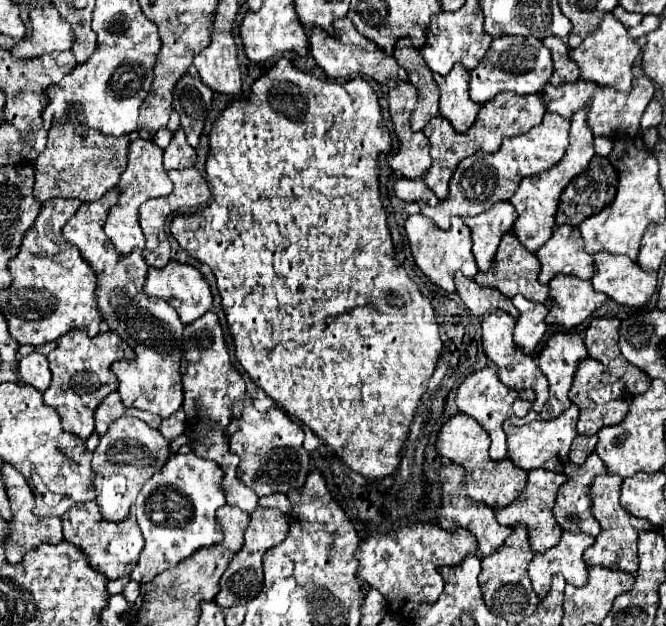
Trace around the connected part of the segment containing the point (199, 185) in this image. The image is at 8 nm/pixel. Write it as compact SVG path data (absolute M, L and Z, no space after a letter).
M187 168L187 170L171 170L169 178L173 180L173 194L177 196L177 210L179 208L191 208L199 206L209 200L211 192L207 188L207 182L203 176L197 172L197 168Z

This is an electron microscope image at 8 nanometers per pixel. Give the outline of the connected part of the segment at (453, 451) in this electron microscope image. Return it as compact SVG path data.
M461 412L451 416L449 422L443 424L443 428L437 436L437 452L443 458L449 458L449 460L461 464L467 472L467 476L465 476L467 496L473 500L485 502L491 508L507 506L515 500L515 494L521 494L521 490L527 482L527 472L519 470L519 466L515 466L509 458L503 458L499 462L491 460L487 450L489 450L487 432L479 426L479 422L475 422L475 418L461 414Z

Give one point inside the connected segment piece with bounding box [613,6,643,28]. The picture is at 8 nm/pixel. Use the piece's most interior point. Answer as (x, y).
(627, 18)

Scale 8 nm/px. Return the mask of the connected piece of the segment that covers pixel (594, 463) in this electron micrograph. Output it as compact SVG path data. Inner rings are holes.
M593 452L583 462L583 466L575 466L567 462L563 466L563 474L569 478L557 492L557 500L553 506L553 516L563 530L583 530L587 534L599 534L599 522L591 516L591 498L589 484L591 478L603 474L605 466L599 462L599 456Z

